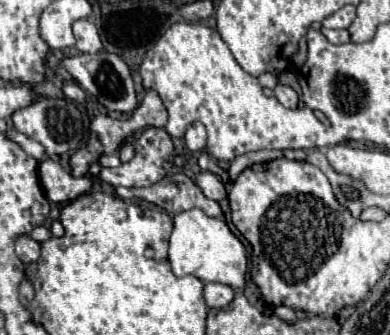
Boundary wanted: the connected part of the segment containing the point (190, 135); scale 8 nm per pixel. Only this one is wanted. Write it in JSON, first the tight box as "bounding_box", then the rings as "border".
{"bounding_box":[184,120,206,152],"border":[[[198,120],[194,124],[190,124],[190,128],[186,130],[184,140],[186,140],[188,150],[202,152],[206,148],[206,128],[204,128],[204,124],[198,122]]]}

